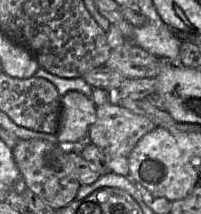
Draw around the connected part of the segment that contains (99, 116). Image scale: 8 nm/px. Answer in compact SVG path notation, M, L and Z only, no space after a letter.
M103 104L96 107L96 121L91 126L88 139L104 154L111 173L127 177L129 175L129 155L140 139L153 131L156 126L146 117L133 114L116 104Z

